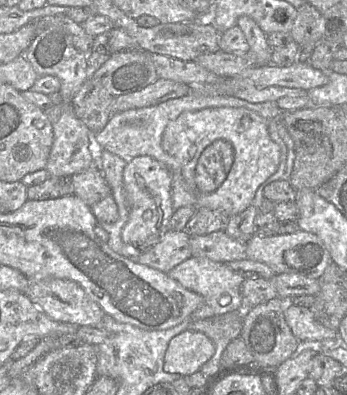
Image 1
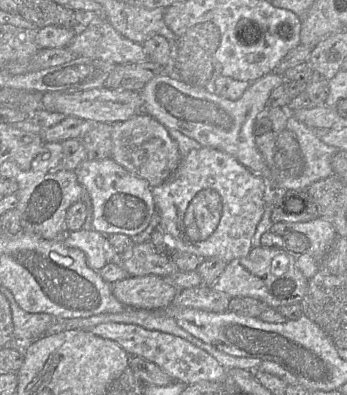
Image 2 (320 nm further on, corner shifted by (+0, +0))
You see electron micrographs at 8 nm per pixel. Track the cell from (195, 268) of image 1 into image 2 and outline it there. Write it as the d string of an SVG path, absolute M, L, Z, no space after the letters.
M156 275L129 276L112 284L115 298L126 308L157 310L168 307L179 291Z

